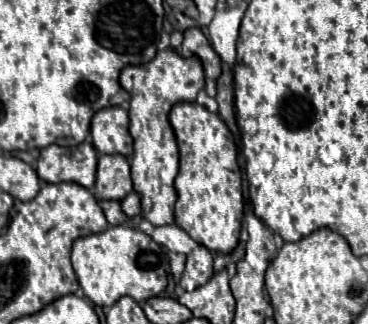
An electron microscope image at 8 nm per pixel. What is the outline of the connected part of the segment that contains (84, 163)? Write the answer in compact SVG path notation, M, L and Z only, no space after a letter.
M92 143L76 147L48 145L40 151L36 173L46 183L72 181L90 189L96 181L96 149Z

